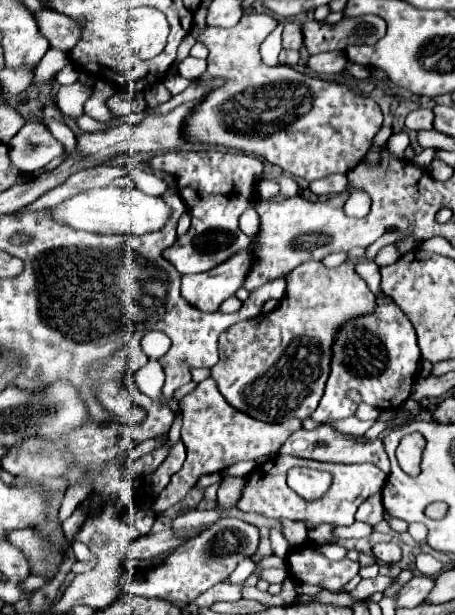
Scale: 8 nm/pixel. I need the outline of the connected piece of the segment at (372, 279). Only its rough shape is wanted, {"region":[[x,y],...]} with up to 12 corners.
{"region":[[372,260],[358,262],[356,272],[380,294],[380,268]]}

